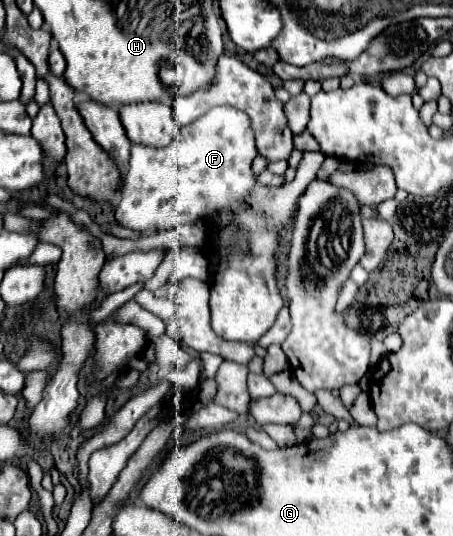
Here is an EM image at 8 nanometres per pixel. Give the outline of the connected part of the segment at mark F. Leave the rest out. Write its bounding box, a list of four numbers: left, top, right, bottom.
[116,106,324,342]

